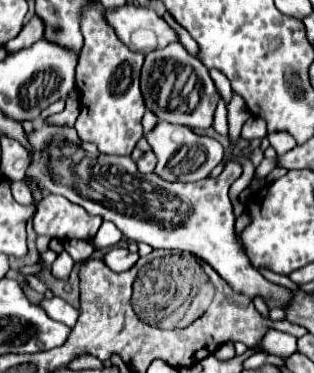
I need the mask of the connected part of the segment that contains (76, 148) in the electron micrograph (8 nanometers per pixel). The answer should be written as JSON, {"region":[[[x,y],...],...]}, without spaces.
{"region":[[[43,125],[35,129],[31,135],[33,141],[33,163],[31,169],[27,171],[29,177],[37,181],[41,189],[47,189],[49,193],[63,195],[69,201],[81,205],[87,213],[101,215],[105,221],[111,221],[119,227],[119,231],[137,243],[147,243],[153,249],[167,249],[167,251],[181,251],[181,253],[191,253],[205,263],[209,263],[225,281],[227,285],[243,293],[251,299],[261,297],[269,309],[287,309],[293,301],[293,293],[277,283],[267,281],[247,259],[245,249],[237,241],[235,235],[235,213],[233,205],[229,199],[229,187],[231,183],[241,175],[241,165],[239,163],[227,163],[223,173],[217,177],[207,177],[195,183],[169,183],[157,177],[155,173],[141,175],[135,161],[131,157],[115,157],[115,155],[103,155],[95,149],[95,145],[83,143],[77,139],[75,129],[59,129],[55,125]]]}

